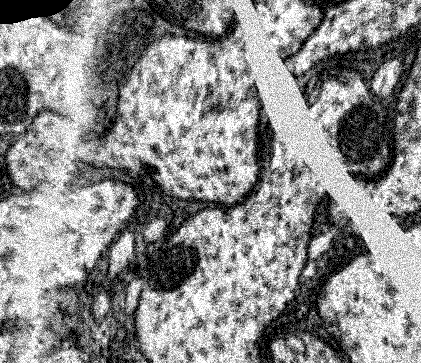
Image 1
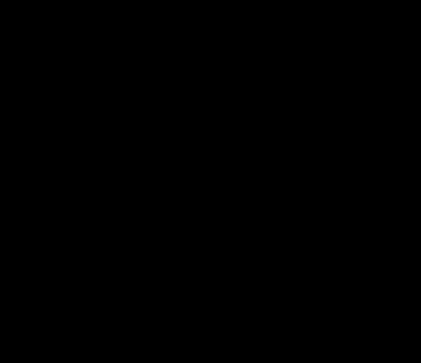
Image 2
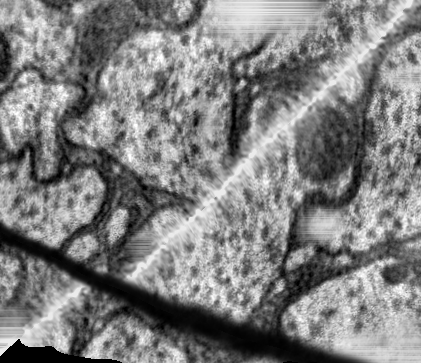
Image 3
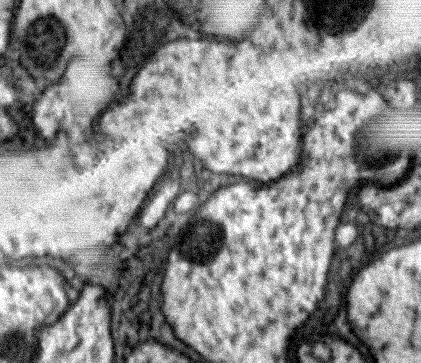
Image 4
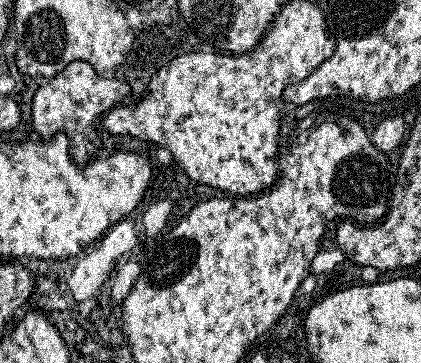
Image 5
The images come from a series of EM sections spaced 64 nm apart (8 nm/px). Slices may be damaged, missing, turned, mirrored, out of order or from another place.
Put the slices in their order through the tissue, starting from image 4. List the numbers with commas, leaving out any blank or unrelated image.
4, 1, 5, 3

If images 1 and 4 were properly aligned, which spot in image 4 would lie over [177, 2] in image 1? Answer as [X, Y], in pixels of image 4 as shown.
[195, 10]

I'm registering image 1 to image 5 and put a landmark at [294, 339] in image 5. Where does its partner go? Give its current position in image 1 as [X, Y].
[311, 322]

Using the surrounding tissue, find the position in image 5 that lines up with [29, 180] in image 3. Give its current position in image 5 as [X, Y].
[69, 168]

